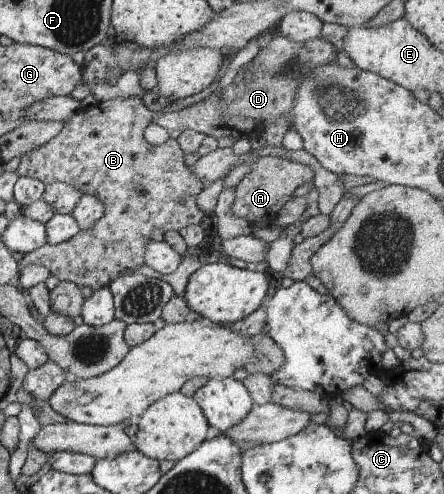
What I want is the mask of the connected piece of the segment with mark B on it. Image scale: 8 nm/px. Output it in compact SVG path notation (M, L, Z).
M117 97L107 101L99 101L99 104L96 106L81 108L79 112L75 112L69 120L64 122L63 130L61 130L55 138L51 138L47 144L43 144L41 148L31 150L31 152L27 152L27 154L23 154L23 156L21 156L20 165L16 171L20 177L33 177L34 179L41 180L41 182L45 185L49 185L54 182L70 184L71 186L79 189L83 195L87 194L96 196L105 205L105 212L103 218L99 220L99 222L95 222L95 226L93 226L90 230L79 232L73 236L73 238L59 244L53 245L45 243L41 248L24 254L23 258L17 262L20 270L23 270L25 266L29 265L43 265L50 270L51 275L59 278L60 282L69 281L73 284L77 284L77 286L80 286L81 288L89 286L89 288L96 291L104 286L109 287L117 277L133 273L135 269L138 269L143 266L143 264L146 264L145 250L147 250L147 245L152 241L151 234L153 234L155 230L161 230L164 233L169 232L169 230L180 232L183 228L187 228L191 225L199 225L201 223L205 212L197 206L197 196L199 196L199 193L204 189L204 186L201 184L201 180L199 180L199 178L197 178L197 176L191 172L191 169L183 162L184 152L181 146L179 146L177 139L170 138L162 145L157 146L153 146L143 139L143 130L145 130L149 123L152 122L151 120L153 116L154 113L145 106L143 100L140 98Z

